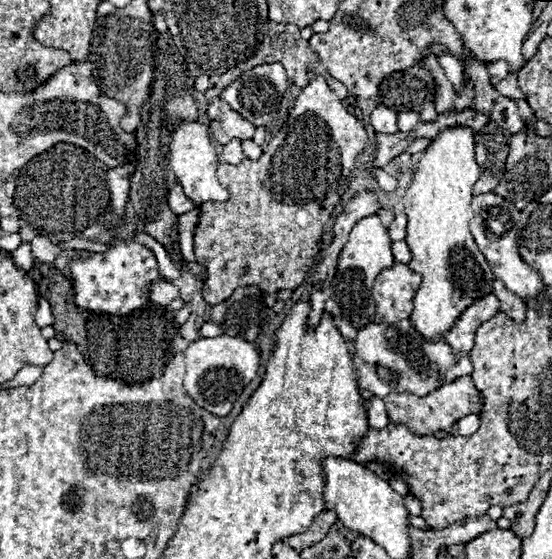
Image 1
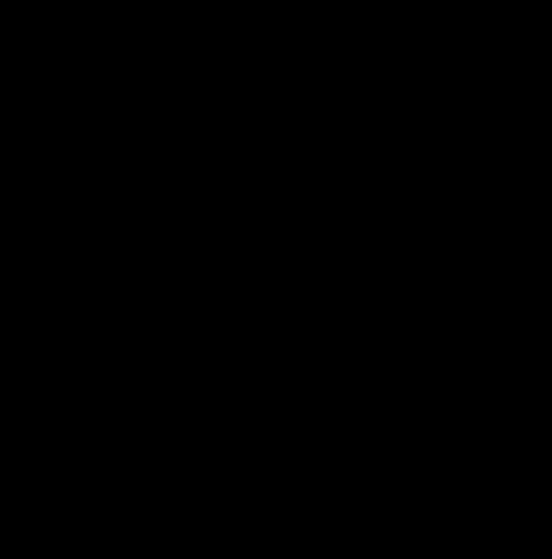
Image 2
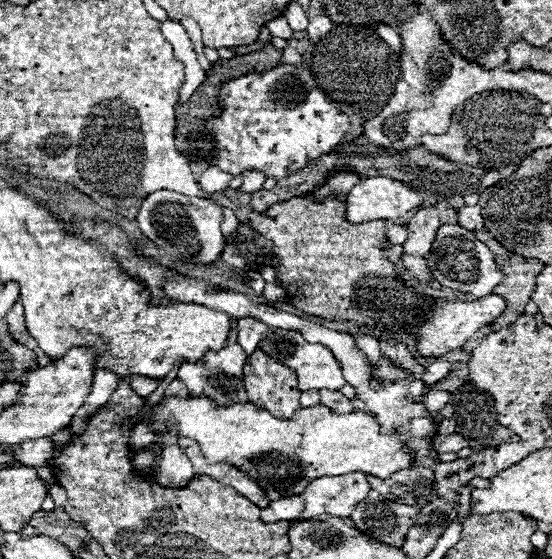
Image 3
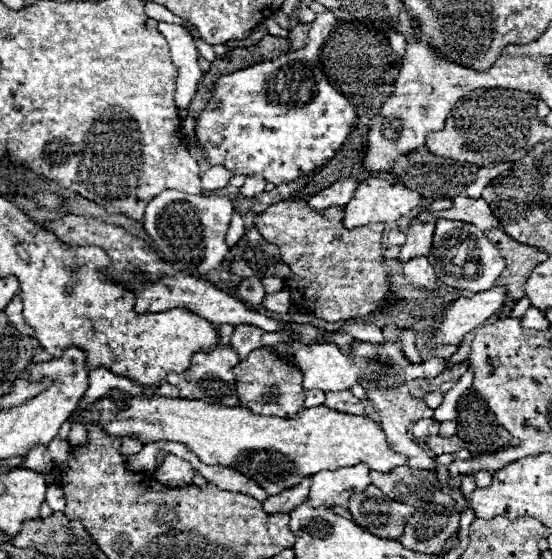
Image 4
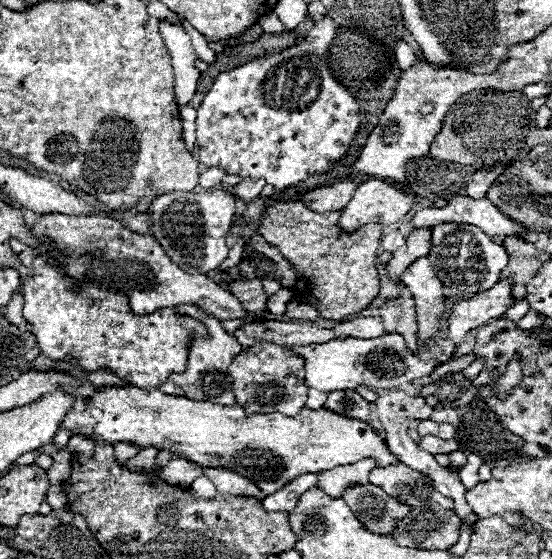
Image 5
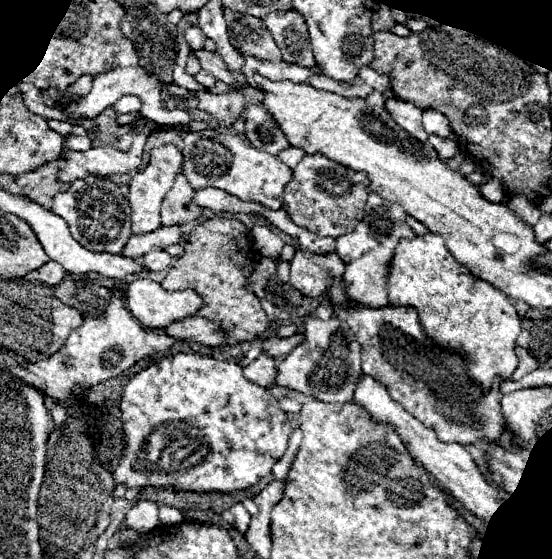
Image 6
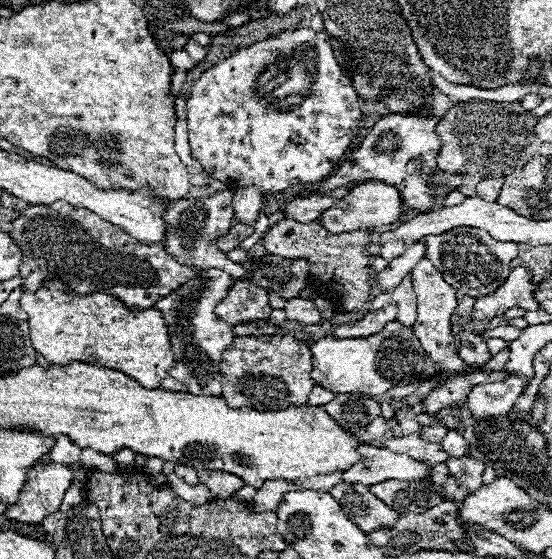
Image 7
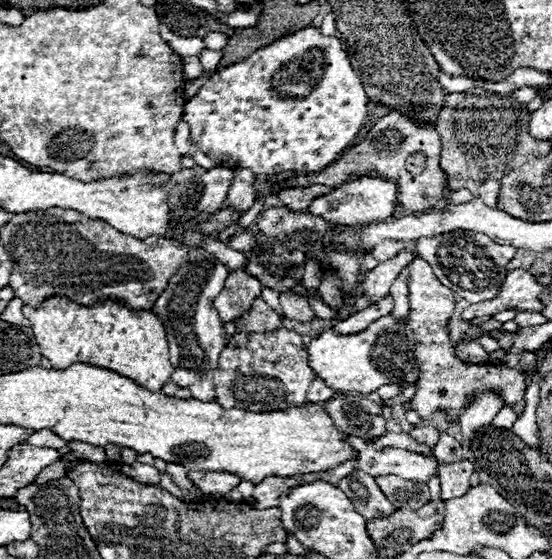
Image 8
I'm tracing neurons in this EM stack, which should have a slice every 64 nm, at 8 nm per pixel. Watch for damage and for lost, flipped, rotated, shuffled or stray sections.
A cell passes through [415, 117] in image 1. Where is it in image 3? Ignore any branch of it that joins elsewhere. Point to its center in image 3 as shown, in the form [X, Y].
[436, 400]

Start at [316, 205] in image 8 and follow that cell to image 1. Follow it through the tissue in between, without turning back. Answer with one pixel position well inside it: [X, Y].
[194, 159]

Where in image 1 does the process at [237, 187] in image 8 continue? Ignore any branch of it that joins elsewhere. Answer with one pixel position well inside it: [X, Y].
[163, 291]

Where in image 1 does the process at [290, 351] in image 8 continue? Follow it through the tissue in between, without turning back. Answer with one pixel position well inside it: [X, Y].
[394, 290]

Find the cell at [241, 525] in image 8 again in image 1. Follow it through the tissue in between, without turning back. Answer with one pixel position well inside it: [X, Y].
[539, 405]

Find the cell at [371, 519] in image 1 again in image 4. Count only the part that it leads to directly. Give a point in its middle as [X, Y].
[11, 433]

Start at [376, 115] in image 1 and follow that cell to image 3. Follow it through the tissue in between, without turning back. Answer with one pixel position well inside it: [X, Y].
[437, 373]

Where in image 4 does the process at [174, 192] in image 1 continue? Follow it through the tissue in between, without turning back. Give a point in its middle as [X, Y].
[339, 195]

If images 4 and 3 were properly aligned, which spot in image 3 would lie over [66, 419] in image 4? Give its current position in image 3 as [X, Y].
[68, 420]

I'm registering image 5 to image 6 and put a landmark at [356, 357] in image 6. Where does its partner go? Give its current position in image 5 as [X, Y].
[170, 246]

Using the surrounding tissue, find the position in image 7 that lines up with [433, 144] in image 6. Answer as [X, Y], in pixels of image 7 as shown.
[189, 469]

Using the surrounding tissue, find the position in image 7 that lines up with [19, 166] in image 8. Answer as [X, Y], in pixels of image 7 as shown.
[23, 158]

